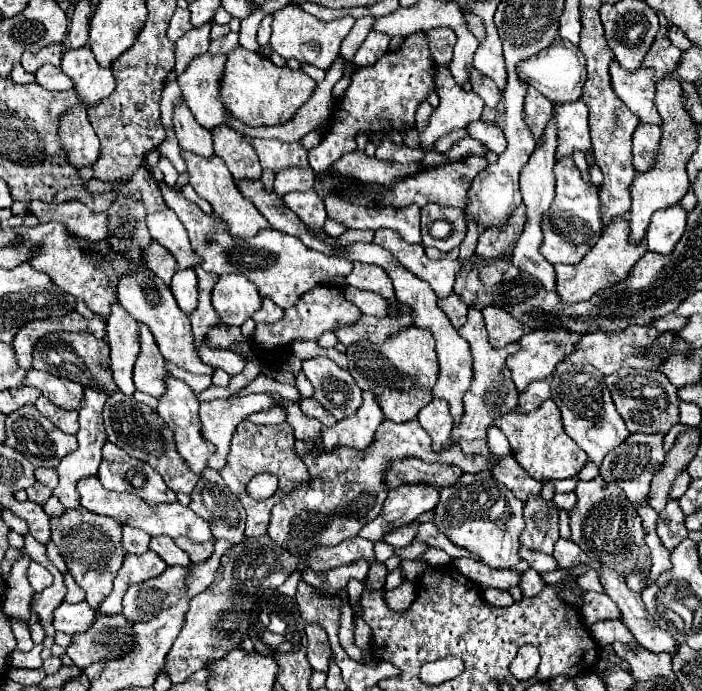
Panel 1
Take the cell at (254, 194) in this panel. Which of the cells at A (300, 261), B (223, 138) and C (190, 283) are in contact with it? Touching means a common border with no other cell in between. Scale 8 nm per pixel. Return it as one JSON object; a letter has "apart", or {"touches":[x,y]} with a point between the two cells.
{"A":{"touches":[300,240]},"B":{"touches":[249,179]},"C":"apart"}

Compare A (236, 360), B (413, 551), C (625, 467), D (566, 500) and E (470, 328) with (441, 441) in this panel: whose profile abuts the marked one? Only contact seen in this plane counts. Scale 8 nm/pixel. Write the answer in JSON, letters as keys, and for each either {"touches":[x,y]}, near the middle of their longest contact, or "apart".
{"A":"apart","B":"apart","C":"apart","D":"apart","E":{"touches":[450,433]}}

